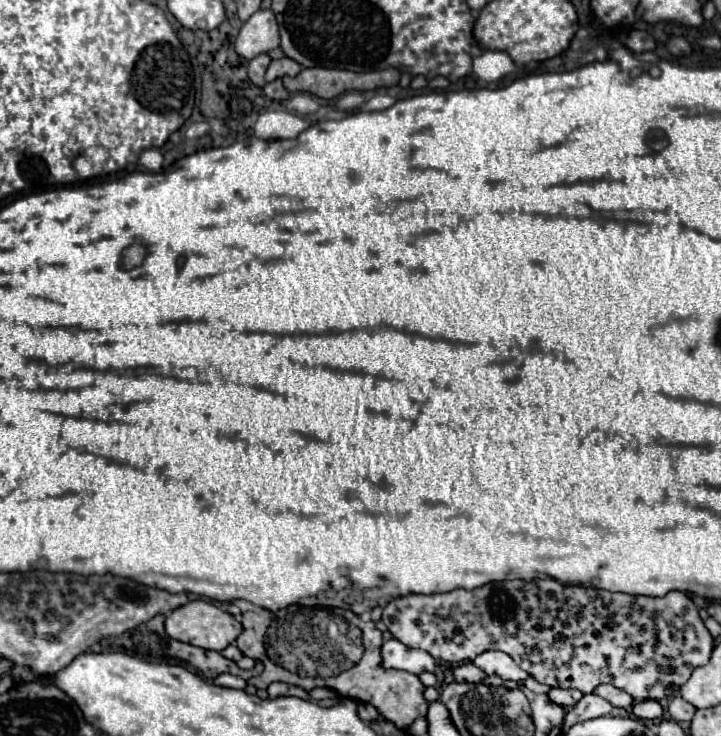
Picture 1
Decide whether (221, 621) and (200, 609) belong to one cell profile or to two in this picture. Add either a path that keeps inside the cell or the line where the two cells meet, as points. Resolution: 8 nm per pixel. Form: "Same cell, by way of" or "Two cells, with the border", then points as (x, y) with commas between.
Same cell, by way of (213, 611)

